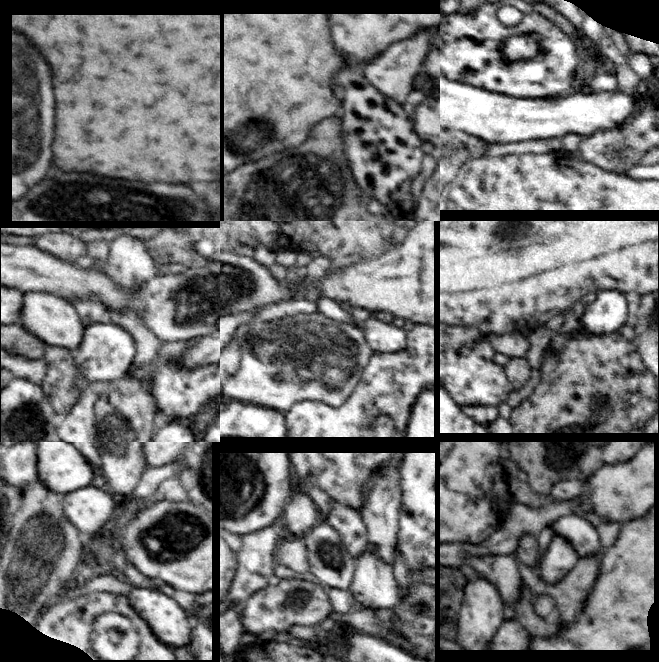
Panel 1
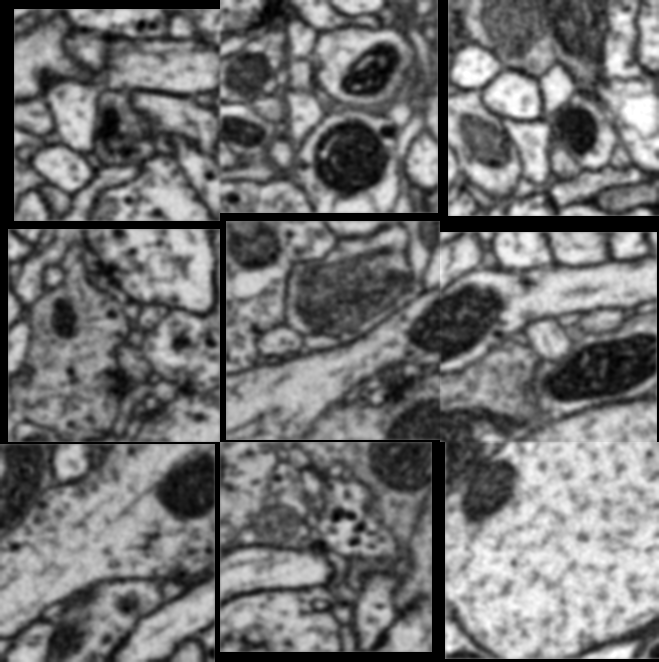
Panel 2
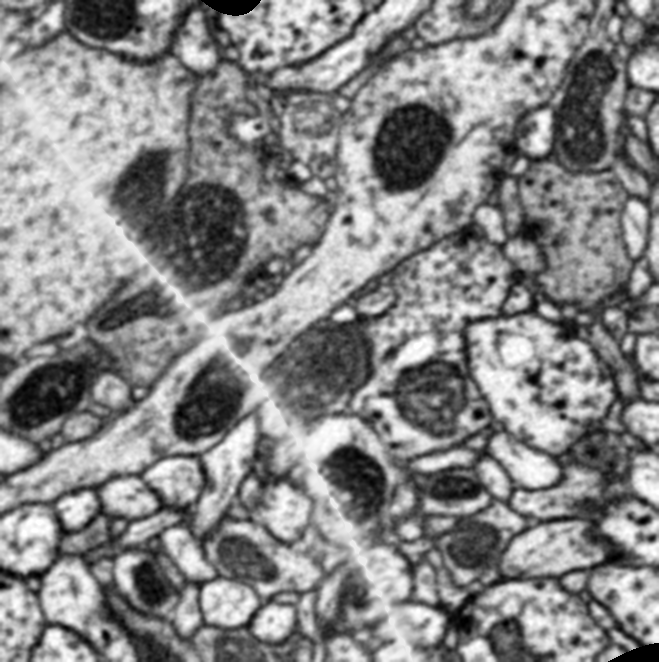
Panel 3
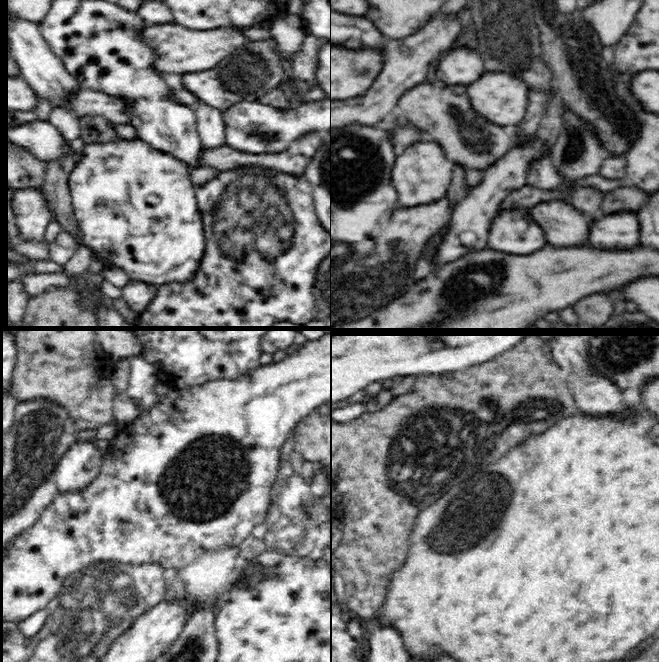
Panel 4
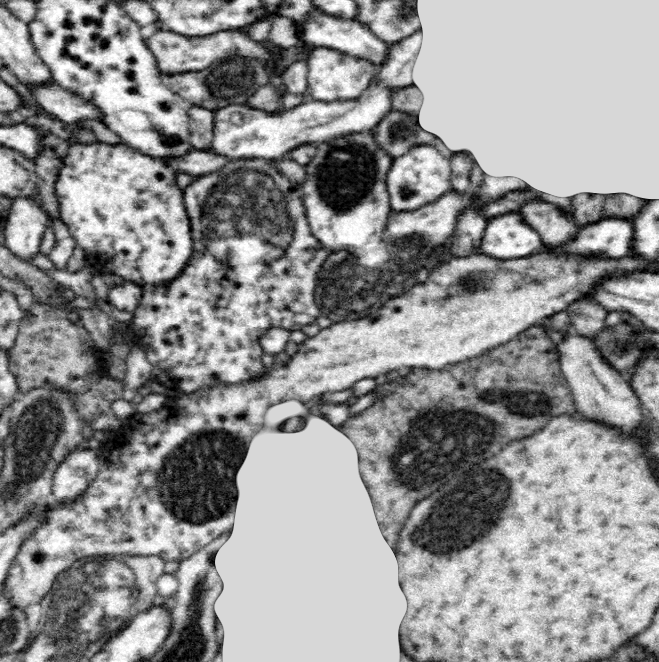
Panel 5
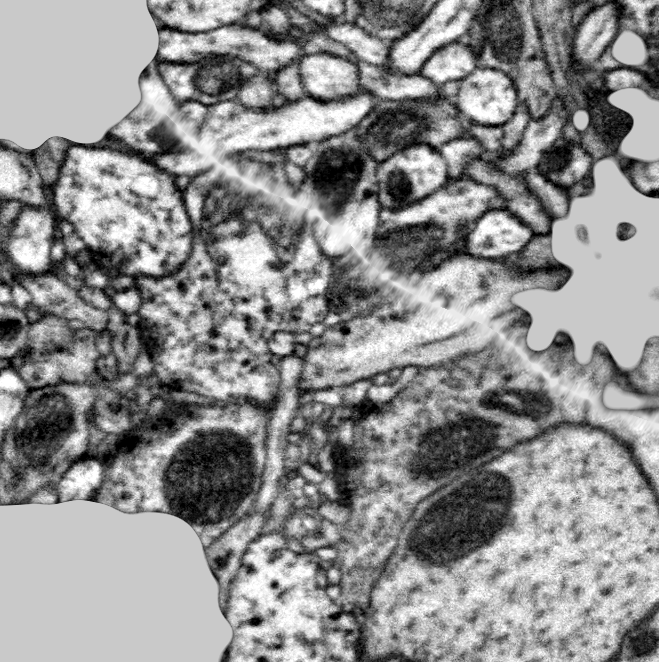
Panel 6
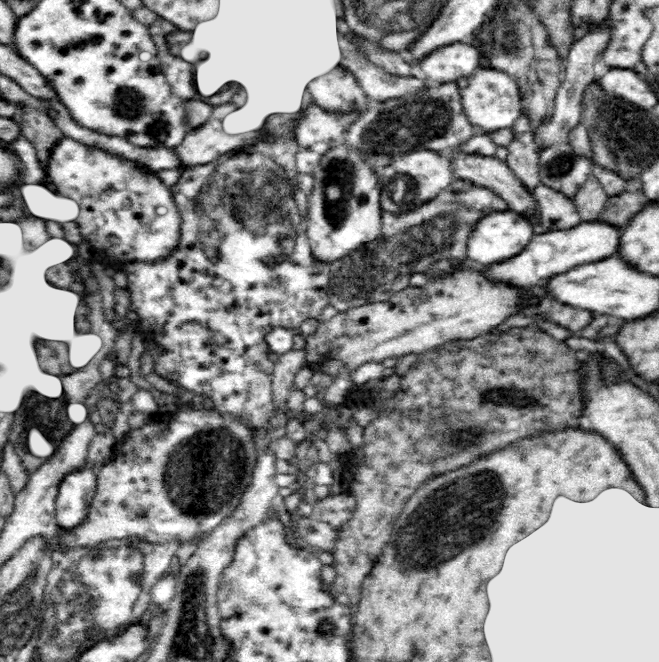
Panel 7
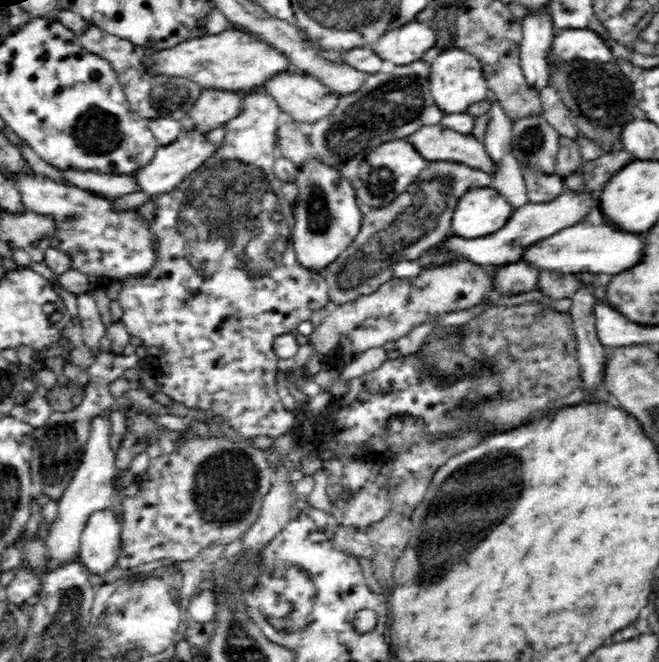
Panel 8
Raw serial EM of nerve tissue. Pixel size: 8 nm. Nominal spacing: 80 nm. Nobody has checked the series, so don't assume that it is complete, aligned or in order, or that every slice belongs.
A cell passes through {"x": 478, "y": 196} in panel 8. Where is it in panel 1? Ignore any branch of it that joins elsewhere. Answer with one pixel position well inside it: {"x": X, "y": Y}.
{"x": 106, "y": 353}

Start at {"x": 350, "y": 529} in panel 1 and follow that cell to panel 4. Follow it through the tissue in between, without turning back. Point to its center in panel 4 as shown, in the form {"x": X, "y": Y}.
{"x": 210, "y": 126}

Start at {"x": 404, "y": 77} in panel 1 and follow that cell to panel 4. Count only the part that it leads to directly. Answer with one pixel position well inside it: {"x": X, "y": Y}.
{"x": 388, "y": 658}

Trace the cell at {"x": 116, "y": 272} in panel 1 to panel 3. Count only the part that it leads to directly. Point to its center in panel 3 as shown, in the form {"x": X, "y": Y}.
{"x": 108, "y": 389}

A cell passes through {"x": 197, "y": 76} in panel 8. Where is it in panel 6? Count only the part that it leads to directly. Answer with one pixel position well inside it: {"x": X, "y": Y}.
{"x": 172, "y": 46}

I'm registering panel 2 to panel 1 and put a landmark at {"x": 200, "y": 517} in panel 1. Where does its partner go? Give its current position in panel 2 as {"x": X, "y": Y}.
{"x": 362, "y": 101}

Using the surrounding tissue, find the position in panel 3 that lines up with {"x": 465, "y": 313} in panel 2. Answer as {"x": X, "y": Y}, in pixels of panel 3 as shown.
{"x": 208, "y": 401}

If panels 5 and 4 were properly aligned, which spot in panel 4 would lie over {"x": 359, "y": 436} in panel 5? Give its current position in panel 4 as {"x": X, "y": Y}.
{"x": 361, "y": 440}

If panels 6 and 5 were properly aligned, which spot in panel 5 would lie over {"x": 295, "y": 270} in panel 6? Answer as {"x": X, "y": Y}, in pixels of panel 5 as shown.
{"x": 290, "y": 267}

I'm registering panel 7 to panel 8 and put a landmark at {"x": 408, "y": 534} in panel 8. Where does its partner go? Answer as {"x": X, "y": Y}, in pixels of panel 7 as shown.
{"x": 379, "y": 543}

